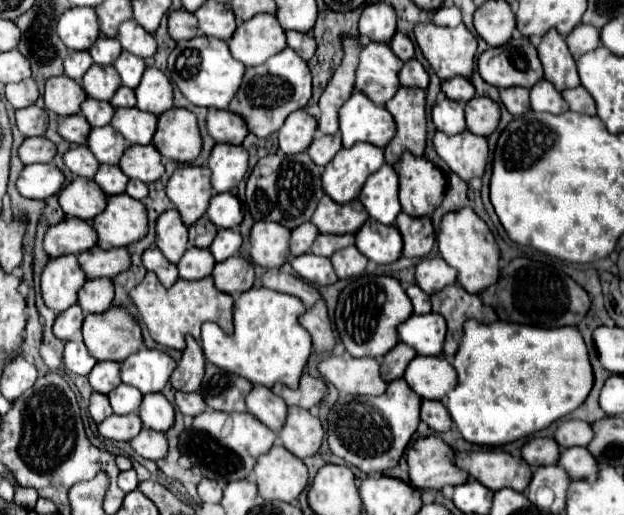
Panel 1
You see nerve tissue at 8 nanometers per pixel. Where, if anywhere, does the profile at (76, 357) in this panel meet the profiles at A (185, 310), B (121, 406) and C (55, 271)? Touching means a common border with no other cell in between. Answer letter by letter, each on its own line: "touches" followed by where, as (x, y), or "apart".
A: apart
B: apart
C: apart

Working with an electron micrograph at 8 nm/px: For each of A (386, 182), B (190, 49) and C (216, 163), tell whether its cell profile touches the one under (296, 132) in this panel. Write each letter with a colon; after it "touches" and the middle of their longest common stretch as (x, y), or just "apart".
A: apart
B: apart
C: apart

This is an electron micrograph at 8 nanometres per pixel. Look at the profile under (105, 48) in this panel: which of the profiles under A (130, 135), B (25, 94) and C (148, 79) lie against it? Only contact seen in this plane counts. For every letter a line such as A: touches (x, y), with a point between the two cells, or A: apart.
A: apart
B: apart
C: apart

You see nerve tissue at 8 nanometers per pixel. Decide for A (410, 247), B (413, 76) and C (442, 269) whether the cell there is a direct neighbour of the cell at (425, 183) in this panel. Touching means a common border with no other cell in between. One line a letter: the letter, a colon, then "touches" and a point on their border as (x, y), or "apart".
A: touches (413, 215)
B: apart
C: apart

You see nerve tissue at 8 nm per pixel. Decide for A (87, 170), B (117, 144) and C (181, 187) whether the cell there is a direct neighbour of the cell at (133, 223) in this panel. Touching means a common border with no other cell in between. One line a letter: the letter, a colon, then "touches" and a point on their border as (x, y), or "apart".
A: apart
B: apart
C: apart

